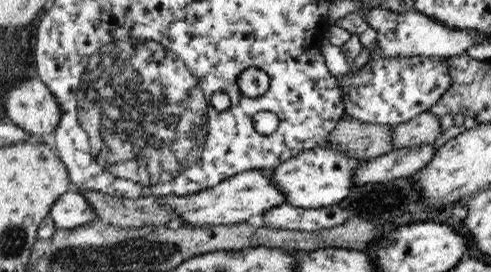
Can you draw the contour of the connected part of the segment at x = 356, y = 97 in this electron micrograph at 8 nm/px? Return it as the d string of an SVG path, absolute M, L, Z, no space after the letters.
M407 57L407 59L379 59L367 63L360 73L353 76L344 75L340 81L340 88L343 89L344 109L351 114L351 117L361 120L363 123L380 124L393 126L406 123L414 119L415 115L427 112L429 107L447 91L451 85L451 78L447 74L448 63L441 58L422 59L421 57Z

